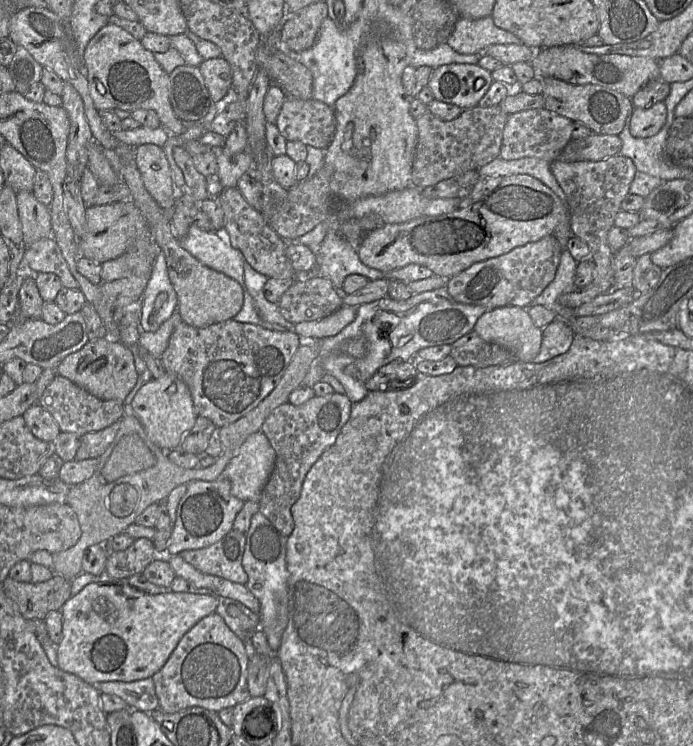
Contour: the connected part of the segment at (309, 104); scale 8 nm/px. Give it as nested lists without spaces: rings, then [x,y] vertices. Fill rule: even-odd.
[[[287,98],[275,125],[288,142],[300,141],[307,147],[326,149],[336,131],[335,111],[333,106],[314,98]]]

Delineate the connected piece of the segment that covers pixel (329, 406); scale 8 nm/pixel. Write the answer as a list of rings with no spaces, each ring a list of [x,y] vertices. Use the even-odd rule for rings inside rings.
[[[334,392],[315,396],[301,405],[289,402],[279,405],[267,417],[261,427],[273,447],[276,459],[274,469],[259,498],[262,513],[283,535],[294,529],[292,505],[298,500],[304,478],[319,456],[335,442],[351,412],[352,402],[345,394]]]

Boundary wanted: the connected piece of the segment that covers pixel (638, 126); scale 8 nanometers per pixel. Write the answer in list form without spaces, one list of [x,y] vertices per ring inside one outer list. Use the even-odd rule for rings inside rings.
[[[663,101],[649,108],[635,108],[629,118],[629,131],[633,137],[645,138],[659,132],[666,121],[667,108]]]

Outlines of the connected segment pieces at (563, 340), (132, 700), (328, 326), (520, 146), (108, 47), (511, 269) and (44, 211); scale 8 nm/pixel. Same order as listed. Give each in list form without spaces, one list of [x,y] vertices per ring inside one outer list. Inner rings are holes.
[[[557,317],[542,329],[542,344],[533,362],[542,363],[567,352],[573,342],[575,333],[570,325]]]
[[[152,677],[130,682],[105,681],[93,685],[101,694],[119,696],[131,709],[151,712],[159,707],[159,700]]]
[[[341,306],[332,314],[314,321],[300,322],[294,326],[294,332],[300,339],[322,339],[339,333],[356,317],[358,306]]]
[[[544,107],[523,110],[509,114],[503,130],[502,145],[499,158],[515,160],[524,157],[533,157],[552,162],[556,160],[572,139],[573,121],[569,118],[551,112]]]
[[[114,24],[102,27],[89,41],[83,52],[83,65],[85,76],[88,81],[89,93],[98,111],[111,111],[115,109],[132,112],[136,109],[154,110],[159,118],[160,126],[169,134],[180,134],[192,125],[201,123],[183,123],[178,119],[172,109],[169,100],[169,74],[157,62],[154,53],[147,50],[130,33]]]
[[[551,234],[535,242],[516,247],[505,254],[472,264],[447,279],[445,288],[455,301],[485,306],[488,310],[502,306],[528,308],[554,279],[560,253],[561,246]]]
[[[32,191],[17,193],[17,207],[26,247],[41,238],[52,237],[49,206],[40,203]]]

